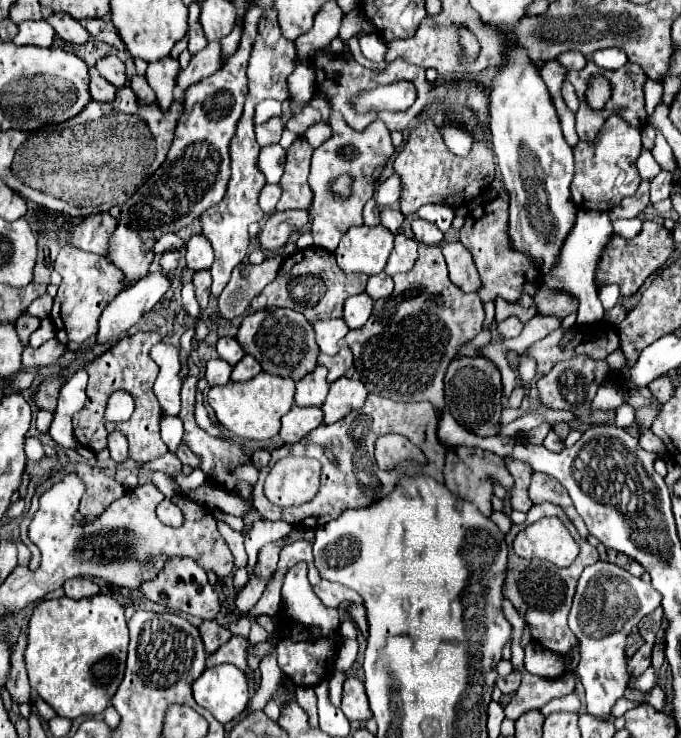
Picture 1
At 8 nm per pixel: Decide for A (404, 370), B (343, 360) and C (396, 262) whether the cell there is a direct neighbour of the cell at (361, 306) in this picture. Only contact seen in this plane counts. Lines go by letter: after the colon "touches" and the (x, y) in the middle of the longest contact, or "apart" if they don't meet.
A: touches (367, 319)
B: apart
C: apart

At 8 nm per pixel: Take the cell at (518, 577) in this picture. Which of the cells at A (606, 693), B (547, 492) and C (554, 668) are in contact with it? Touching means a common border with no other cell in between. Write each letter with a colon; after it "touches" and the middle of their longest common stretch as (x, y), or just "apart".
A: touches (572, 602)
B: touches (567, 516)
C: touches (548, 648)

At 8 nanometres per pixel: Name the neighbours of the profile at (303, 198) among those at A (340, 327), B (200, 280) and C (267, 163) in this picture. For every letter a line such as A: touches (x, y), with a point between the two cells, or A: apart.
A: apart
B: apart
C: touches (284, 166)

